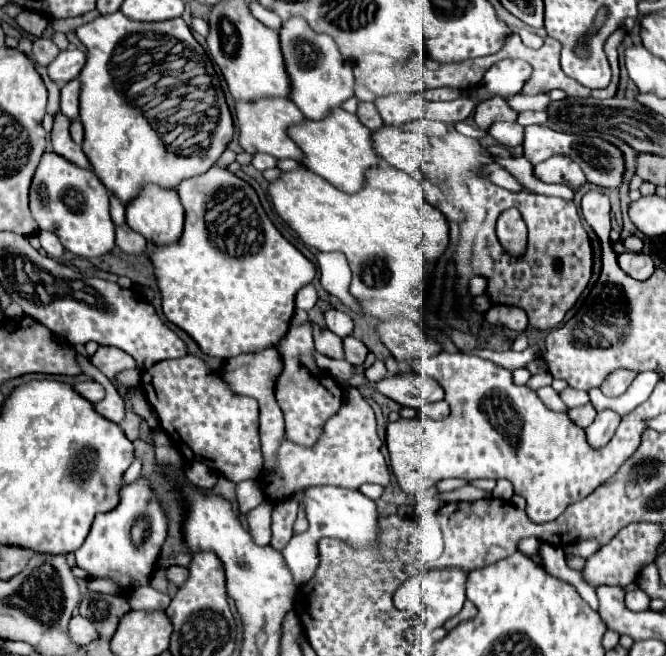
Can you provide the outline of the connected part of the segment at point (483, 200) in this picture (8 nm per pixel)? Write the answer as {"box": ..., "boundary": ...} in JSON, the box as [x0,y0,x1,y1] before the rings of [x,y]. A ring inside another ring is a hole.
{"box":[470,176,594,328],"boundary":[[[470,176],[470,194],[474,200],[486,206],[488,216],[476,234],[472,246],[472,268],[476,274],[488,278],[486,292],[492,296],[492,304],[520,306],[526,310],[530,324],[536,328],[554,328],[563,321],[565,314],[578,302],[584,288],[592,278],[594,250],[590,236],[586,234],[574,202],[562,198],[548,198],[534,192],[512,192],[490,184],[488,180]],[[506,208],[518,208],[528,226],[528,248],[520,258],[510,256],[496,238],[494,220]],[[554,260],[562,260],[562,268],[554,268]]]}

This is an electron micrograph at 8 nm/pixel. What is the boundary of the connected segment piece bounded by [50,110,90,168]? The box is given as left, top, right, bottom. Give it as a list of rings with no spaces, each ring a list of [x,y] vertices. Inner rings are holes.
[[[58,110],[54,114],[54,128],[50,132],[50,140],[52,140],[52,150],[60,156],[64,156],[66,160],[78,164],[78,166],[84,166],[84,168],[90,168],[88,166],[88,160],[82,152],[80,146],[76,146],[70,138],[70,120]]]

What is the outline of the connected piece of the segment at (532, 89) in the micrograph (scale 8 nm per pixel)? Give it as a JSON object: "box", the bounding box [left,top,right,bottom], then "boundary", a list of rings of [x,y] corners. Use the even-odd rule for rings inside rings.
{"box":[486,28,626,98],"boundary":[[[618,28],[618,30],[608,38],[608,42],[606,42],[606,54],[608,54],[608,60],[610,60],[610,64],[612,64],[612,84],[610,84],[608,88],[604,88],[604,90],[588,90],[588,88],[580,86],[576,80],[568,78],[568,76],[562,72],[562,68],[560,68],[560,42],[554,40],[554,38],[546,38],[544,46],[538,48],[538,50],[534,50],[534,48],[526,48],[526,46],[522,44],[522,40],[520,40],[518,34],[512,34],[512,36],[508,36],[504,48],[502,48],[496,56],[488,56],[488,58],[486,58],[486,62],[488,62],[486,68],[492,66],[494,62],[502,60],[502,58],[522,58],[522,60],[526,60],[526,62],[532,66],[532,76],[530,76],[530,80],[524,84],[524,88],[522,88],[520,94],[546,94],[546,92],[550,92],[550,90],[554,90],[554,88],[560,88],[560,90],[566,92],[566,96],[578,96],[578,98],[588,98],[588,96],[592,96],[592,98],[612,98],[612,96],[616,94],[618,82],[620,82],[618,46],[622,44],[624,36],[626,36],[626,30],[624,30],[624,28]]]}

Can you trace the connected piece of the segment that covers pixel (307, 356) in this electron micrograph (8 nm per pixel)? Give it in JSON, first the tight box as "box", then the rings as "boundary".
{"box":[276,320,344,446],"boundary":[[[306,320],[304,324],[292,322],[288,328],[288,334],[278,342],[278,354],[282,358],[282,372],[276,380],[276,400],[282,408],[284,420],[286,420],[286,438],[300,446],[314,446],[322,436],[322,426],[328,418],[332,418],[344,400],[344,388],[336,382],[332,376],[328,376],[324,370],[318,368],[314,358],[314,334],[312,334],[312,322]]]}

